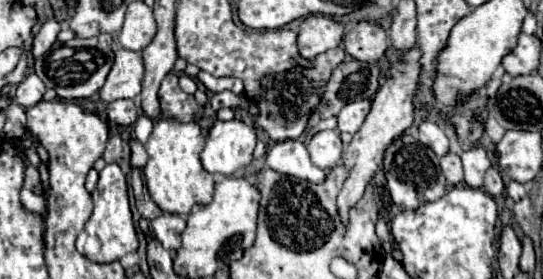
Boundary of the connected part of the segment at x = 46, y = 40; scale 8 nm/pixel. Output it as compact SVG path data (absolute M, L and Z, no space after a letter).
M54 19L46 21L46 23L40 27L38 35L34 37L34 43L32 43L32 55L34 55L34 57L40 57L40 55L48 53L48 51L52 49L52 45L54 45L58 33L60 33L60 23L56 23Z

